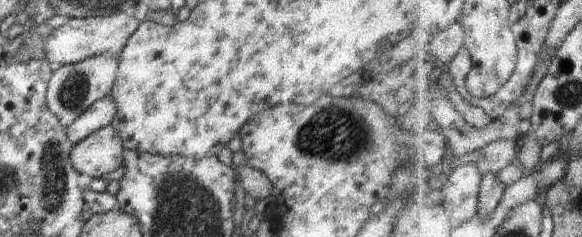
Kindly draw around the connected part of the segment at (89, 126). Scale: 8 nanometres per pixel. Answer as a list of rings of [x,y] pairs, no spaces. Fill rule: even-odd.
[[[111,94],[97,100],[89,109],[82,113],[80,118],[77,118],[66,128],[72,145],[85,139],[90,133],[109,126],[115,114],[116,103]]]

